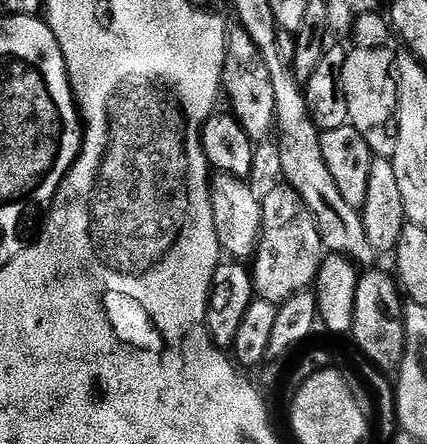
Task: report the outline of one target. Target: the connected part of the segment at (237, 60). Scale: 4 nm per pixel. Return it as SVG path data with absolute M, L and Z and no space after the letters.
M239 26L233 27L228 33L221 85L225 97L228 96L230 100L231 113L240 127L252 141L265 141L271 135L275 123L273 82L270 80L265 62L257 51L257 45Z

